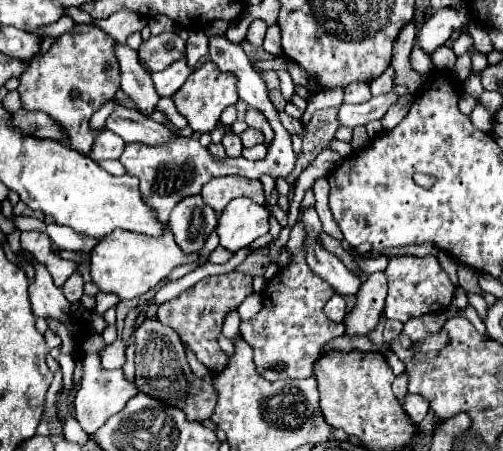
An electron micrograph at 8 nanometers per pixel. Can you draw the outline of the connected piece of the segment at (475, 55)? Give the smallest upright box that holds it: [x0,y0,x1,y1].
[467,46,487,72]

